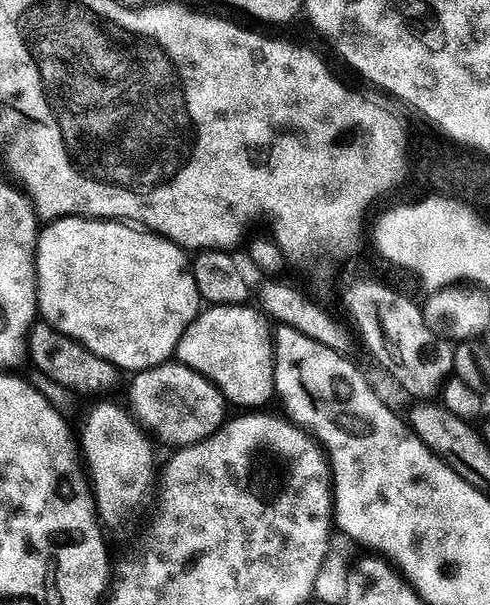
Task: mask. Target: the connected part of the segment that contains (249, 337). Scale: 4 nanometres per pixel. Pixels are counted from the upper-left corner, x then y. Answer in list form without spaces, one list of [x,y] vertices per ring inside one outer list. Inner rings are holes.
[[[211,305],[203,308],[180,335],[174,357],[181,365],[192,367],[217,387],[231,406],[258,411],[275,396],[274,339],[272,325],[257,307],[245,305]]]

